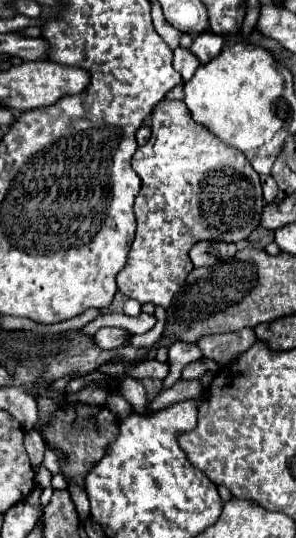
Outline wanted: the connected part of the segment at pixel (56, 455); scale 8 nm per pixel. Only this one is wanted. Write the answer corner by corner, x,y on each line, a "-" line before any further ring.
65,405
63,409
59,409
55,413
53,423
43,431
43,439
49,445
49,449
45,451
45,457
43,457
43,465
53,475
59,473
59,471
63,471
67,479
73,479
79,487
85,487
85,475
97,463
97,459
101,459
105,455
105,447
109,447
109,443
117,437
117,427
119,427
119,419
109,409
91,407
91,405

